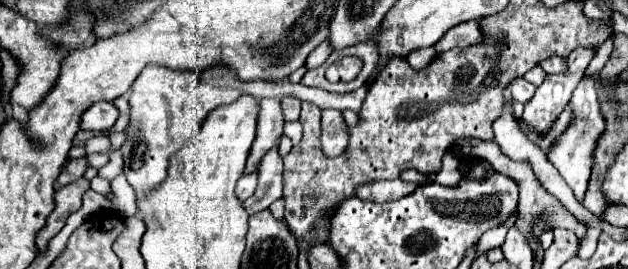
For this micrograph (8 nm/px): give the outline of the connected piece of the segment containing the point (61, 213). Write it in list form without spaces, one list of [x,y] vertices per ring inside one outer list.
[[[78,179],[78,181],[74,181],[74,183],[70,183],[70,185],[56,191],[56,195],[54,195],[56,207],[50,213],[50,217],[48,217],[46,225],[42,227],[42,231],[36,237],[38,251],[46,251],[48,241],[64,227],[68,215],[82,207],[82,197],[88,189],[90,189],[90,181],[88,179]]]

